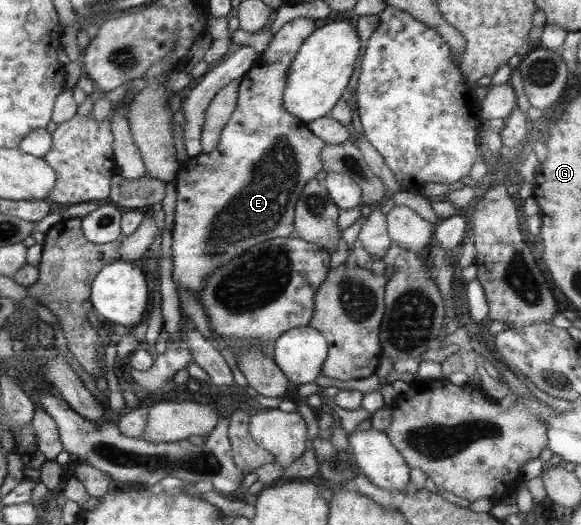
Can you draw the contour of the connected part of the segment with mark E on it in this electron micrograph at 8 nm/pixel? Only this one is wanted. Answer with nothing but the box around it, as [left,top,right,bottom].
[171,17,326,300]

